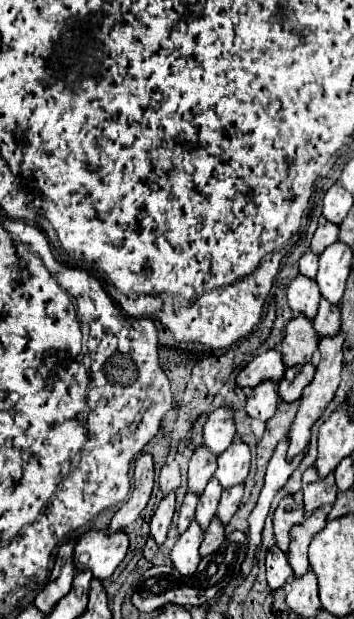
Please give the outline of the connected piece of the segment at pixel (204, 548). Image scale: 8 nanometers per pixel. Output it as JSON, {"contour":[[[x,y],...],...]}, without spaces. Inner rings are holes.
{"contour":[[[215,516],[205,532],[205,540],[201,544],[201,556],[207,556],[211,552],[215,552],[219,548],[219,544],[223,542],[225,538],[225,524]]]}

